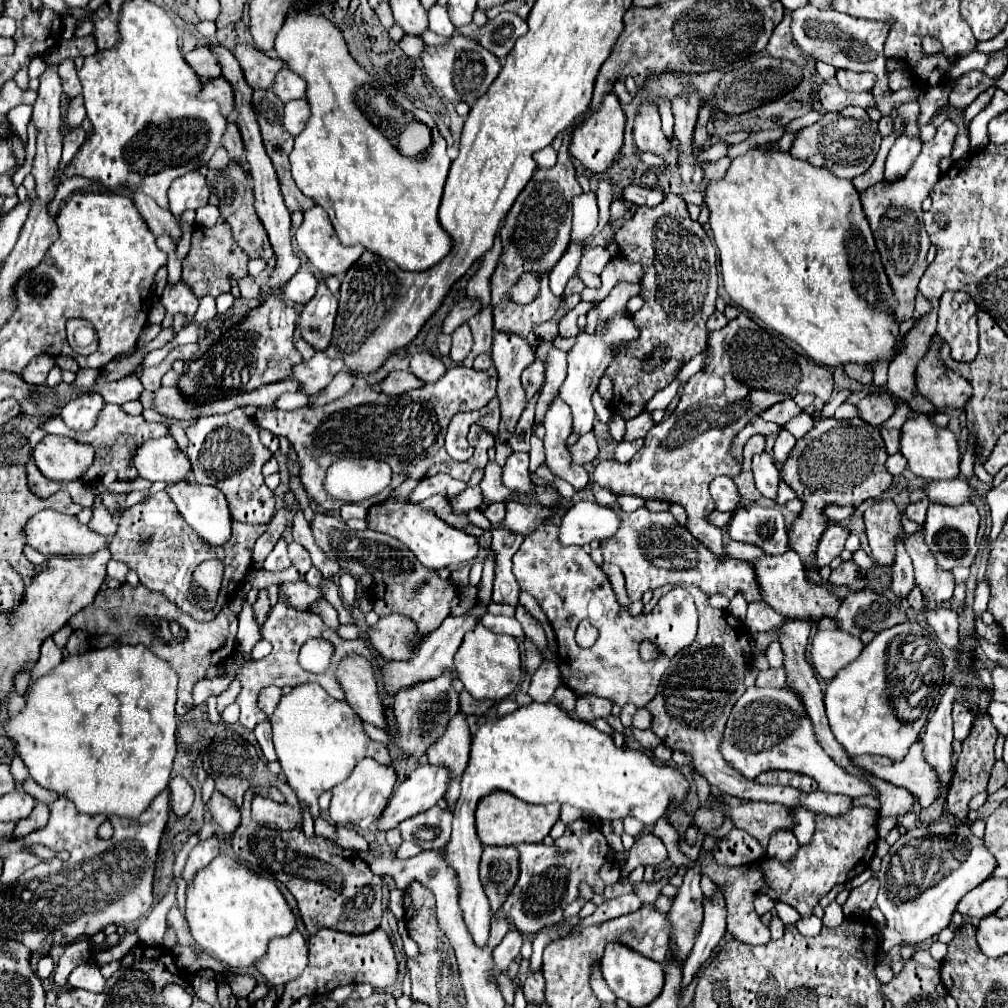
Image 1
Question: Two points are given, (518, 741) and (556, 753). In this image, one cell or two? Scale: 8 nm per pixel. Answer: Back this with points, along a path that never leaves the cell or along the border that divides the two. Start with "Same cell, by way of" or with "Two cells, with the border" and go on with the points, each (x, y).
Same cell, by way of (536, 748)

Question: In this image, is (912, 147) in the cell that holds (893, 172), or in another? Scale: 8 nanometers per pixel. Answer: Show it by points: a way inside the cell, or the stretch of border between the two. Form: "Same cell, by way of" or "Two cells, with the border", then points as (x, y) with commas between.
Same cell, by way of (908, 156)

